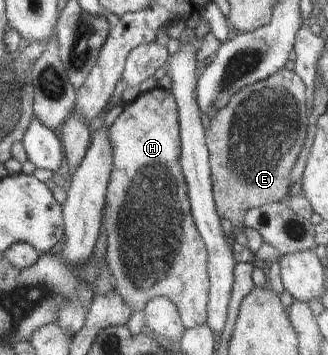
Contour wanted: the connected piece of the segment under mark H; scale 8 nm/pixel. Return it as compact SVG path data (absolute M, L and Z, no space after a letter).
M159 86L145 93L140 93L139 96L129 105L124 106L123 112L115 123L108 128L106 132L112 148L112 169L110 179L106 190L106 201L102 210L102 224L105 225L105 235L107 236L107 257L106 261L111 270L112 291L119 295L123 304L132 312L144 311L147 303L164 296L171 299L171 302L177 307L180 314L181 322L186 329L195 328L206 324L207 320L207 305L208 305L208 290L210 282L208 279L207 265L208 256L202 238L199 236L196 229L194 218L191 212L190 200L188 197L188 186L185 177L182 173L180 165L181 145L180 145L180 126L178 106L176 105L173 93L171 90L165 90Z

